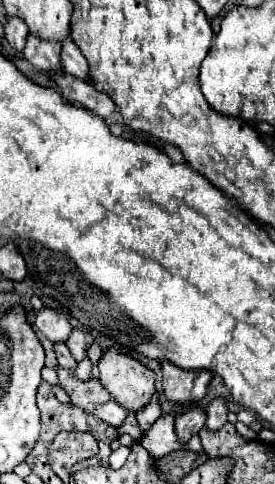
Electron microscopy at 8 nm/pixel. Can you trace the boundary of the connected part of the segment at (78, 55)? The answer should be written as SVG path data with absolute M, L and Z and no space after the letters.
M67 37L61 45L63 45L63 49L61 49L61 65L63 65L63 69L67 73L75 75L75 77L81 77L81 79L89 81L89 65L87 65L83 53L73 43L73 39Z

